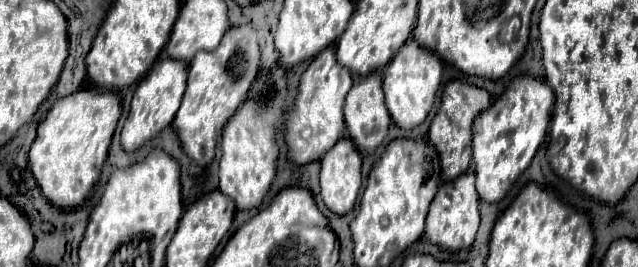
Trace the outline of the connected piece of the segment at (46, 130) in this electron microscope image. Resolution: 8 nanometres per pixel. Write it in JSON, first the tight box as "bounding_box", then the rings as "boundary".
{"bounding_box":[30,88,120,208],"boundary":[[[82,88],[64,98],[58,98],[40,122],[36,140],[30,148],[30,170],[42,190],[56,206],[74,208],[86,200],[96,184],[108,146],[120,118],[120,100],[110,90]]]}

